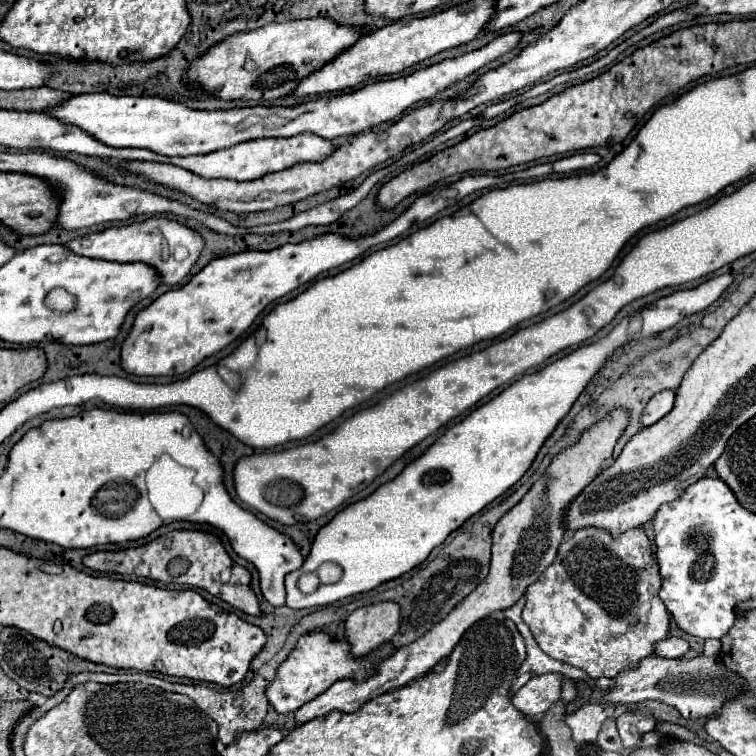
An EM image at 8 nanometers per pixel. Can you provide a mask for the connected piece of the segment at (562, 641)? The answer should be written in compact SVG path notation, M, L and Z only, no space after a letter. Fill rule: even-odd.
M580 528L560 544L556 560L526 590L522 618L548 656L584 670L590 678L612 678L616 672L632 668L636 660L654 654L654 644L668 636L670 614L658 596L660 586L658 562L642 528L632 528L616 538L608 530Z

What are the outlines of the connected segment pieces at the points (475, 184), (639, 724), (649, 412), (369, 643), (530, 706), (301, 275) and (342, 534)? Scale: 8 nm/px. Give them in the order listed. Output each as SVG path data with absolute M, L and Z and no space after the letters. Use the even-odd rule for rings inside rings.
M480 174L480 176L464 176L458 182L454 182L454 188L458 190L458 198L464 198L476 190L484 190L496 186L496 178L488 176L488 174Z
M626 710L622 716L618 716L618 734L622 738L624 748L634 748L642 734L654 730L656 720L650 712L642 712L642 710Z
M662 390L658 394L654 394L642 414L642 424L654 424L660 418L664 418L672 408L674 408L674 400L676 400L676 392L674 390Z
M396 602L368 604L368 606L362 606L362 608L354 610L346 618L346 638L352 644L352 654L354 656L366 656L366 654L370 654L380 644L388 642L398 630L400 630L400 606Z
M542 674L530 678L514 696L512 704L524 716L534 718L552 706L552 700L562 692L562 674Z
M426 194L386 228L366 238L352 240L338 234L324 234L300 244L284 244L270 252L240 252L214 258L196 276L192 276L188 284L158 296L148 308L136 314L134 324L122 342L120 366L128 374L136 376L178 376L190 372L204 358L220 352L244 334L272 300L312 282L318 274L352 262L372 246L394 240L414 222L426 222L448 204L450 202L446 198L436 200L432 194Z
M622 318L608 336L576 348L536 374L522 376L488 404L450 426L444 436L410 462L394 480L382 484L368 498L338 512L318 530L302 568L286 574L286 606L326 606L368 592L424 562L452 530L462 526L470 516L478 514L522 478L544 440L568 414L584 386L604 366L606 358L628 342L628 322L628 318ZM324 562L336 562L342 568L340 580L334 584L320 584L312 594L302 594L298 578L318 570Z

